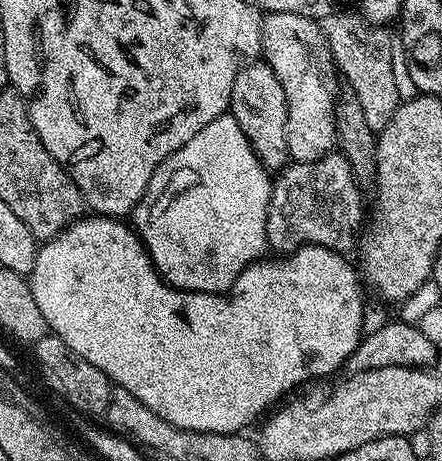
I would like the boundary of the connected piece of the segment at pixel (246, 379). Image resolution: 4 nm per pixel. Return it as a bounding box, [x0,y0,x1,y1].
[30,215,366,433]

